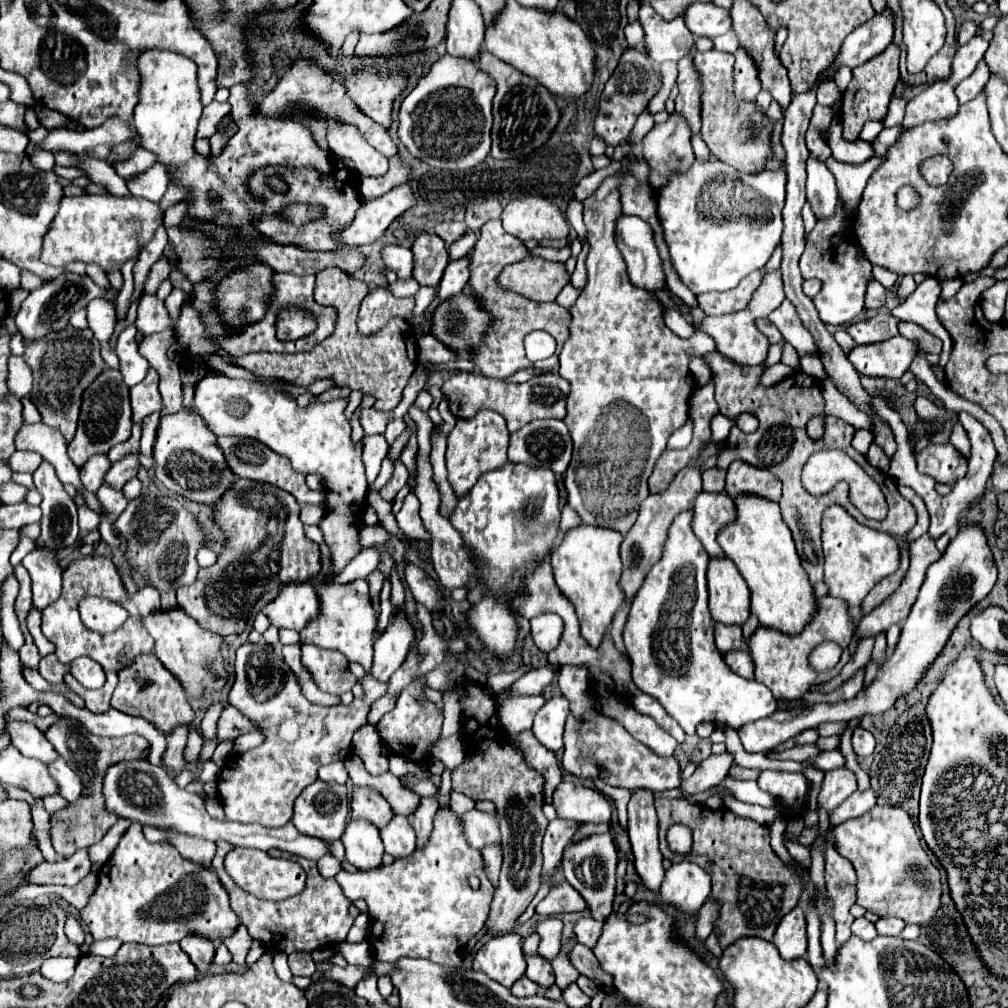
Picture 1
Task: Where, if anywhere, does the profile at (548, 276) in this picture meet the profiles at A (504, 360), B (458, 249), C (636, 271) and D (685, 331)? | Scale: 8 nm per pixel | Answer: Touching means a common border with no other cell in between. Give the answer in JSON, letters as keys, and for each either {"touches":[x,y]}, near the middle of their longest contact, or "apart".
{"A":{"touches":[517,291]},"B":"apart","C":"apart","D":"apart"}

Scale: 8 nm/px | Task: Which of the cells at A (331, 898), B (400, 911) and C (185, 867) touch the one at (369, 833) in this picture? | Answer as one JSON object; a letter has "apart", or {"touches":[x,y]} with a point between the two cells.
{"A":"apart","B":{"touches":[369,870]},"C":"apart"}

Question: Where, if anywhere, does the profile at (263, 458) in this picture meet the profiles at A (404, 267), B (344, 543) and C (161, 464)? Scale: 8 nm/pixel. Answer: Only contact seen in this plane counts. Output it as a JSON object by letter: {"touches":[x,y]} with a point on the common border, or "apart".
{"A":"apart","B":{"touches":[269,448]},"C":{"touches":[224,458]}}

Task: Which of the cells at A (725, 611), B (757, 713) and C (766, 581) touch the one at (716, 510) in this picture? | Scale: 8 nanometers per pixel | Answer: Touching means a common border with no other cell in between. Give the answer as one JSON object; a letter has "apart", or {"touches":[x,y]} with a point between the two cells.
{"A":{"touches":[717,556]},"B":{"touches":[696,535]},"C":{"touches":[724,526]}}

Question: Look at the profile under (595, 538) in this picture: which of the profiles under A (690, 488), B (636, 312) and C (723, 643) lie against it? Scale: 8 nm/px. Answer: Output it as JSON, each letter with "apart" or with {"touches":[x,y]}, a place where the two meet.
{"A":{"touches":[621,570]},"B":{"touches":[603,527]},"C":"apart"}

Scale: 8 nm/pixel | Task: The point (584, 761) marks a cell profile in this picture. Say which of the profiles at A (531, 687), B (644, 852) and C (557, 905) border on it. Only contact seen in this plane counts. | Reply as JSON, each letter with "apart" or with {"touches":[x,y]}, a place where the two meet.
{"A":"apart","B":{"touches":[643,788]},"C":"apart"}

